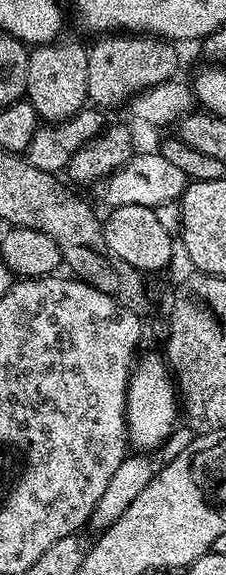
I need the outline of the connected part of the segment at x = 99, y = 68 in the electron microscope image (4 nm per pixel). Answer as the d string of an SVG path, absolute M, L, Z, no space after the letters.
M103 37L89 51L87 65L88 102L98 108L121 107L145 91L168 83L177 71L177 51L172 42L155 37Z

